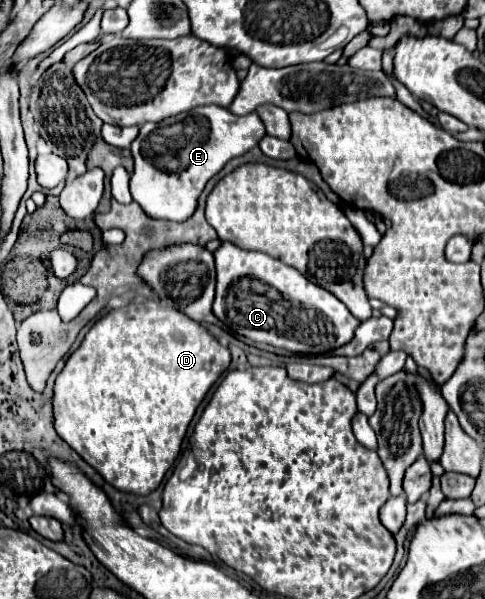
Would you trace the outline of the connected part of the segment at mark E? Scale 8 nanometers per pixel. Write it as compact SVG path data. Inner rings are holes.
M217 105L195 107L187 113L165 119L163 123L159 123L153 133L157 137L161 135L161 141L157 139L157 143L147 143L145 123L139 131L139 137L131 145L135 159L131 195L149 217L175 223L183 223L195 213L199 195L203 193L207 181L217 175L227 161L257 147L267 133L261 117L255 111L245 117L237 117L229 109ZM177 123L183 123L181 131Z

